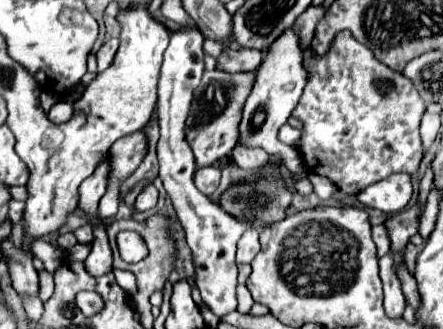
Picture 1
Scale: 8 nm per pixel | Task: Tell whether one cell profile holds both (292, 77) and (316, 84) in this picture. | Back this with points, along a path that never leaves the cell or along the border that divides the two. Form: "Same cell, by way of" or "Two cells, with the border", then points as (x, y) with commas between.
Two cells, with the border (292, 115), (293, 110), (295, 110), (297, 104), (299, 104), (299, 100), (301, 99), (306, 84), (304, 53)

